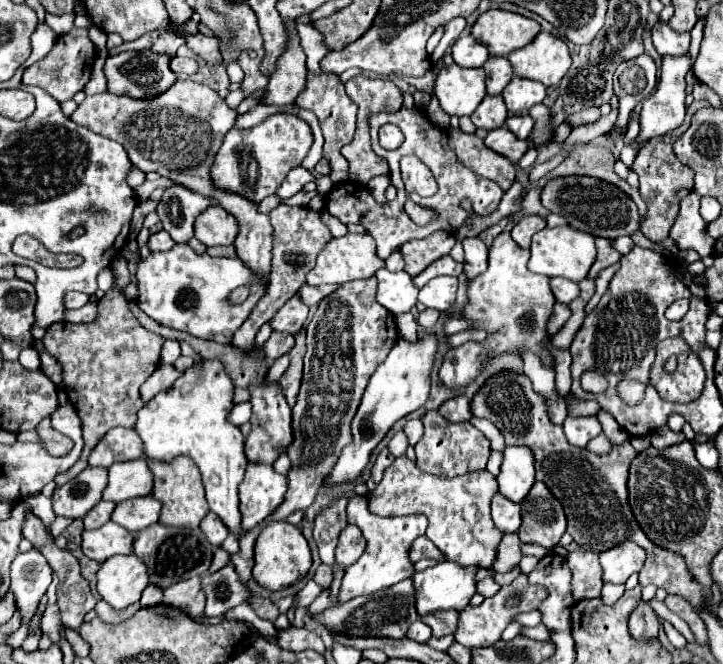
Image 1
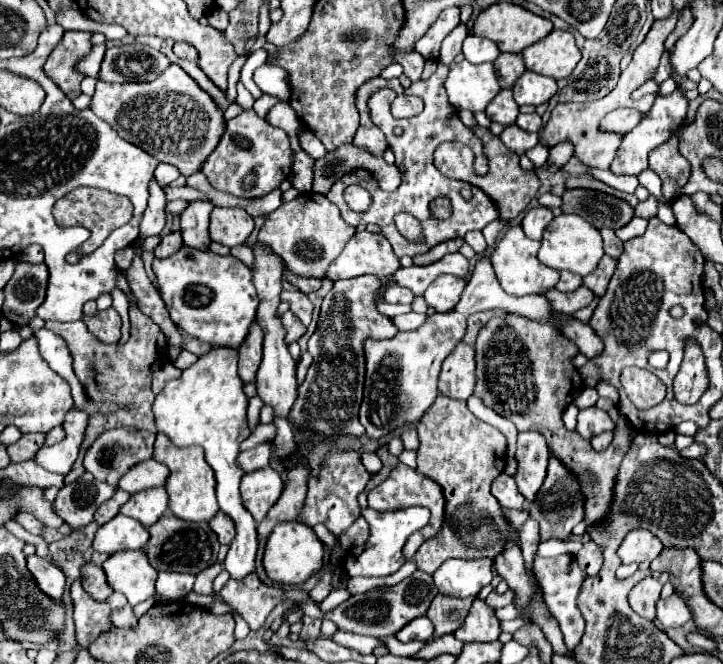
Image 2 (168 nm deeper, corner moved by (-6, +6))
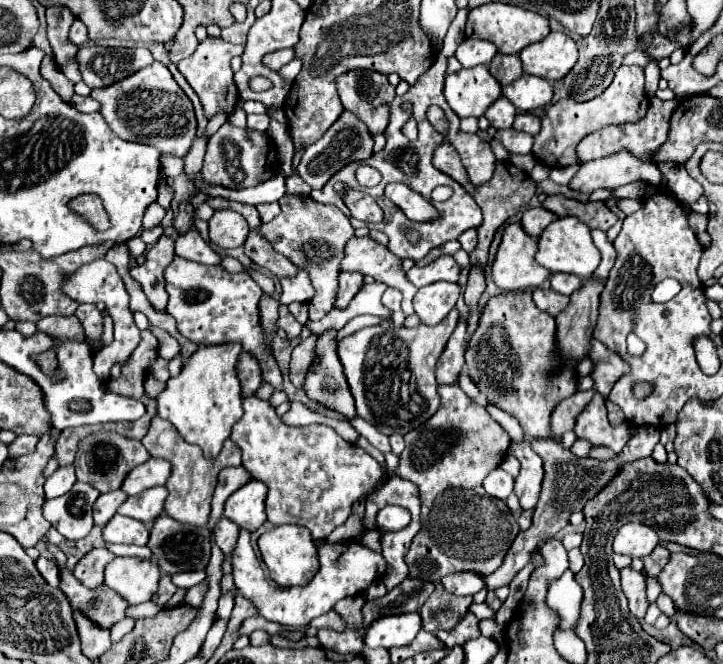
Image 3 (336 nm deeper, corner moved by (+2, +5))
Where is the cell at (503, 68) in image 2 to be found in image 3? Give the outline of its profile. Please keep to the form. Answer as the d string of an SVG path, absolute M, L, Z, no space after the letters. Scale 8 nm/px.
M496 53L496 57L488 65L488 69L490 69L492 77L496 77L496 81L504 87L522 75L522 61L518 55Z

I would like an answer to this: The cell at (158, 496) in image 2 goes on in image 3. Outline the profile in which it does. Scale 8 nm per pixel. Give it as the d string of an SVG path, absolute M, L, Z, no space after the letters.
M152 487L152 489L146 489L146 491L134 495L134 497L128 497L120 505L118 513L128 515L132 519L138 519L138 521L150 525L164 511L166 497L168 497L166 487Z

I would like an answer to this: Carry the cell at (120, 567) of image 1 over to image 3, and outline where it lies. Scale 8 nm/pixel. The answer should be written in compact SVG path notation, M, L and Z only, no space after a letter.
M116 557L106 565L104 583L120 593L130 605L150 601L158 589L160 569L152 561L138 557Z

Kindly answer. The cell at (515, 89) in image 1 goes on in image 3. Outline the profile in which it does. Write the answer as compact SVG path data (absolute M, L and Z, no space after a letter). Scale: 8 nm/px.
M522 75L520 79L502 87L502 95L518 109L518 111L532 111L538 107L546 107L552 99L552 83L542 77Z

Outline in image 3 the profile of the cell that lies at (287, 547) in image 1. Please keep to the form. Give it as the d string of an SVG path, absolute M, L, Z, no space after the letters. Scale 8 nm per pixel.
M282 525L282 527L274 527L272 531L266 531L258 539L258 549L262 561L270 571L270 579L280 587L306 585L318 573L318 551L312 543L312 535L308 533L308 529L300 525Z

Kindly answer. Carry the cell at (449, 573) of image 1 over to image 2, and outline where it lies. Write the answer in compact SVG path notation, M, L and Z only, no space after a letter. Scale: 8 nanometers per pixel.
M446 560L434 574L436 588L454 598L478 596L478 592L492 582L492 562L480 560Z

